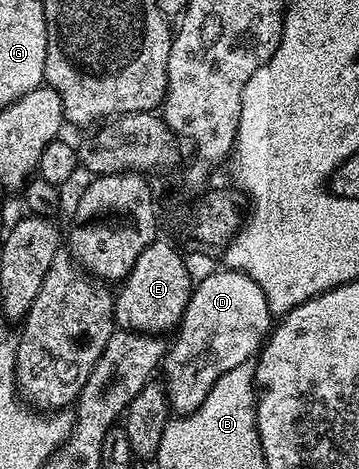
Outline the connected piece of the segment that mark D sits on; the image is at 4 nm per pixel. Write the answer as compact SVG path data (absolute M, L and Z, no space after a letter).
M218 269L212 275L194 284L191 300L179 323L175 343L167 348L167 356L161 364L161 375L167 389L167 402L171 404L172 412L179 415L192 415L209 397L209 389L229 369L237 369L237 365L248 362L262 348L269 332L273 327L273 316L265 301L265 293L261 293L261 285L253 281L244 271Z

